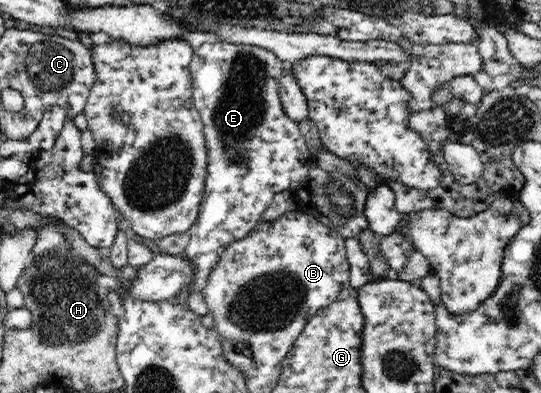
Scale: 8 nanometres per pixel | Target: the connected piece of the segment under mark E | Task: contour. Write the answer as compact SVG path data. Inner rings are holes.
M207 41L194 51L188 67L192 77L191 103L198 109L204 123L208 170L200 211L189 229L190 241L182 254L195 264L195 279L186 286L184 294L175 297L174 302L188 306L188 294L202 291L221 253L257 227L261 215L269 209L277 193L300 187L308 177L309 169L317 165L316 155L307 145L298 122L287 116L282 106L279 84L285 65L270 49L254 45Z

